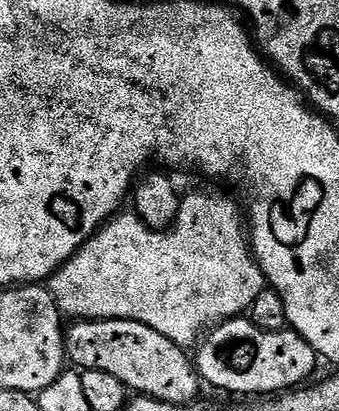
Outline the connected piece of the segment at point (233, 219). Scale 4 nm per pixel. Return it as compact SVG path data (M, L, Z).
M224 193L185 196L180 202L175 225L165 230L150 228L135 212L123 213L111 218L73 255L71 261L48 278L46 287L54 295L61 314L85 321L146 323L146 327L154 327L154 331L166 335L166 339L192 347L223 321L245 316L258 295L264 293L264 271L256 259L245 214L241 206L240 209L236 206L234 198Z

